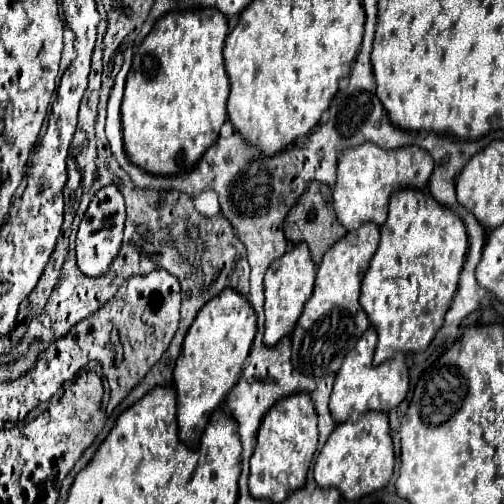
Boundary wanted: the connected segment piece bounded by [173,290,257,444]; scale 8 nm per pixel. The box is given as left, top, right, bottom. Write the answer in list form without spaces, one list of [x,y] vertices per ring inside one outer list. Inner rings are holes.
[[[225,290],[217,294],[197,314],[185,336],[183,350],[177,358],[177,366],[173,372],[177,392],[177,420],[185,444],[191,442],[195,434],[205,430],[211,412],[225,400],[229,388],[237,384],[243,362],[251,350],[255,330],[257,316],[253,312],[253,306],[243,294],[237,294],[235,290]]]

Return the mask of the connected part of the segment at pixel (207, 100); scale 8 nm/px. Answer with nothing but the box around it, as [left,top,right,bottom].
[121,8,229,176]

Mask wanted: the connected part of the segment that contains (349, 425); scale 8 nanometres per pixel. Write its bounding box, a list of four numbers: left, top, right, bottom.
[315,412,395,500]

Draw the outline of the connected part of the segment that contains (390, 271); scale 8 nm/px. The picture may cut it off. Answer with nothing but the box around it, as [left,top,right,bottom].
[359,190,467,360]

